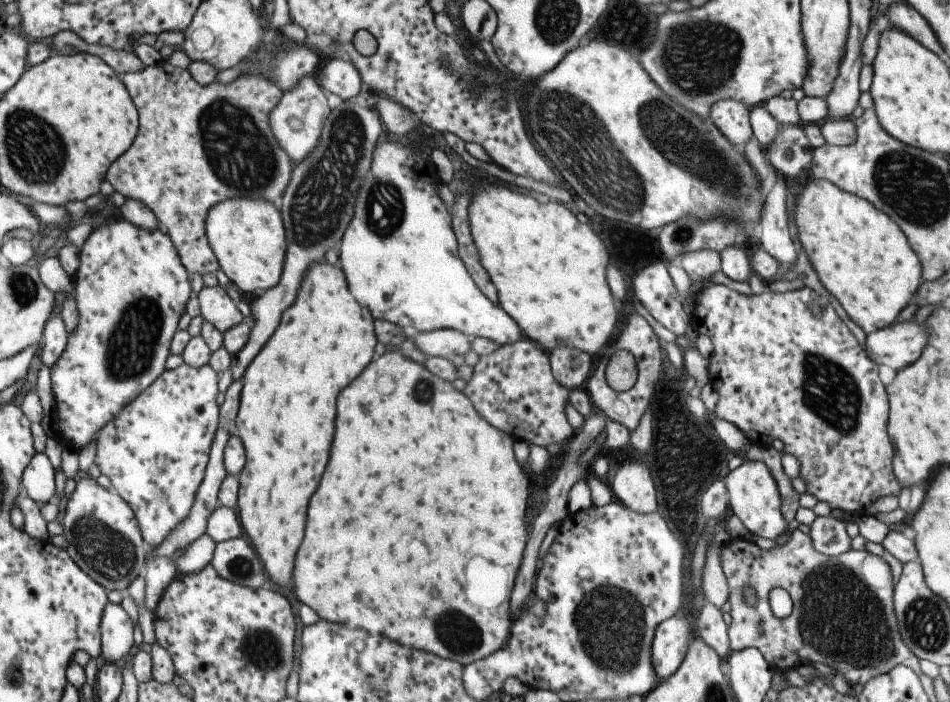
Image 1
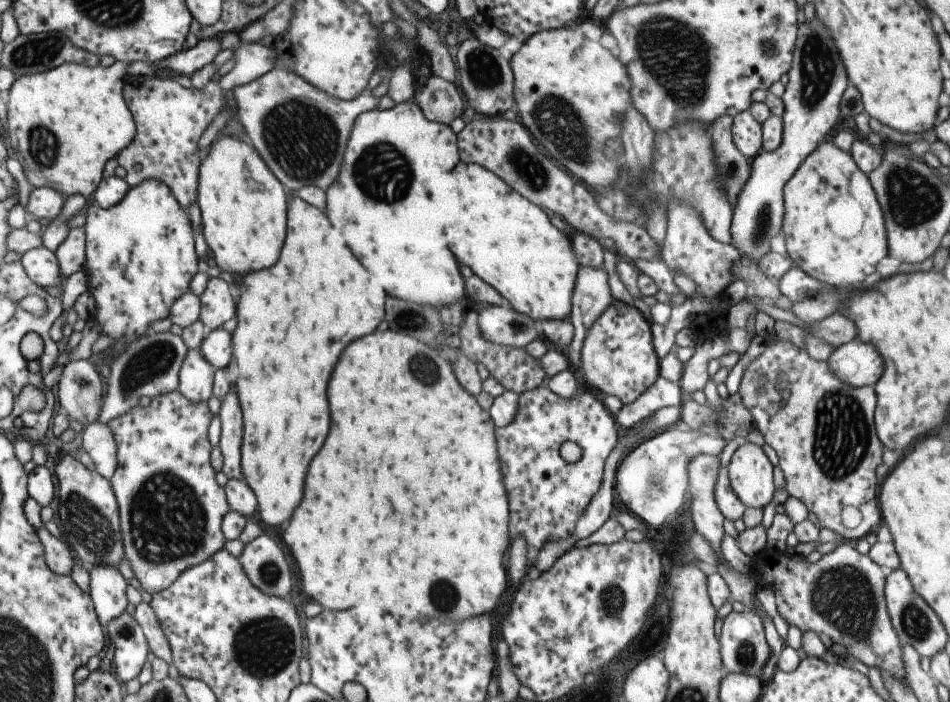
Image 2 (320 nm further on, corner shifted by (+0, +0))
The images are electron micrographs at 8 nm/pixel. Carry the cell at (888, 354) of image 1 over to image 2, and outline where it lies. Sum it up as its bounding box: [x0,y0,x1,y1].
[826,338,883,387]

